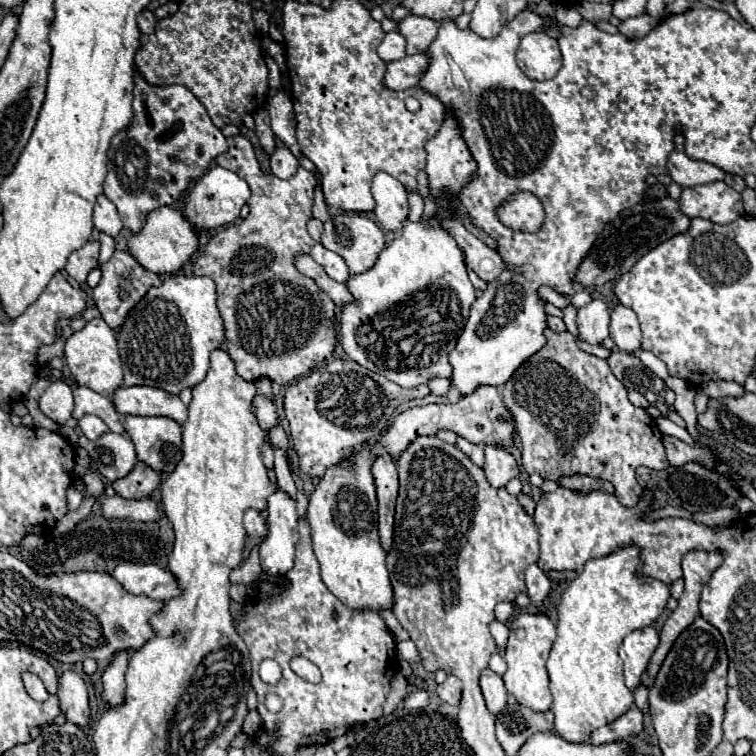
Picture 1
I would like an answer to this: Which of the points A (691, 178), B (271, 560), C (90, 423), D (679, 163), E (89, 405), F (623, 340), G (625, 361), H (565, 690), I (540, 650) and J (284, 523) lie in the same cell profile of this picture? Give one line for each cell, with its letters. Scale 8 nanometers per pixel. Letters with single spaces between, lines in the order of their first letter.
A D
B J
C
E
F
G
H
I

